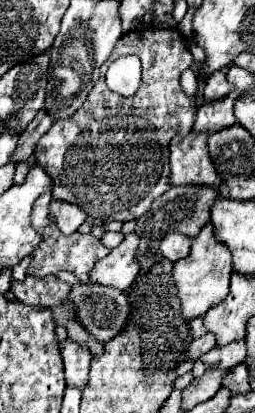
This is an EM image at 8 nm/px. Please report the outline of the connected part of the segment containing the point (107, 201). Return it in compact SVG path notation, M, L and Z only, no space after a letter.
M143 27L139 31L123 35L113 53L111 61L119 59L121 55L137 55L141 59L143 75L141 85L135 95L121 97L111 93L105 85L105 71L109 61L103 63L101 79L95 83L83 107L75 113L75 117L67 121L55 121L51 129L39 139L35 147L35 165L39 165L53 181L51 195L55 201L67 201L79 205L87 217L97 221L133 221L145 215L151 209L151 203L163 195L169 185L169 141L175 135L185 135L191 131L195 121L195 107L193 99L187 97L179 87L179 77L185 69L193 65L193 55L179 31L175 29L155 29Z

